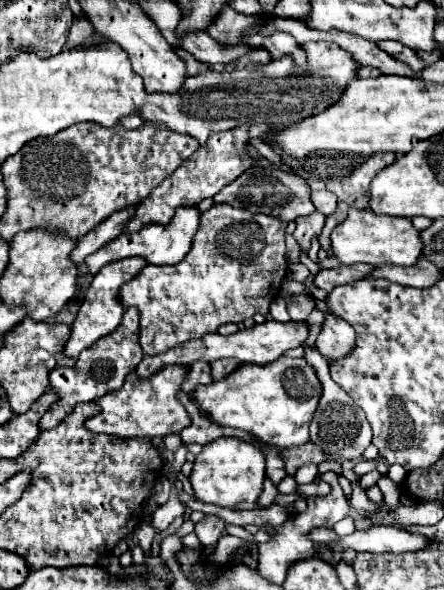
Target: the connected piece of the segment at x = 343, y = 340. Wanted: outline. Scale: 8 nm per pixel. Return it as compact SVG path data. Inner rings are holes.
M325 313L325 321L321 325L321 333L315 345L327 361L337 361L345 357L349 349L353 349L353 339L355 339L353 327L349 327L343 319L331 313Z

